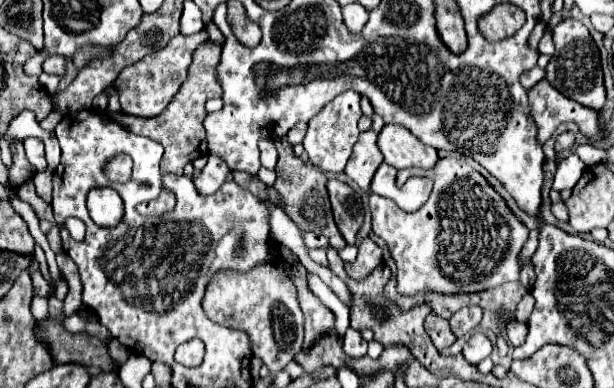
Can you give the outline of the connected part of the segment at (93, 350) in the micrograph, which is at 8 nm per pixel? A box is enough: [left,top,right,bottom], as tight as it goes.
[42,296,118,372]

